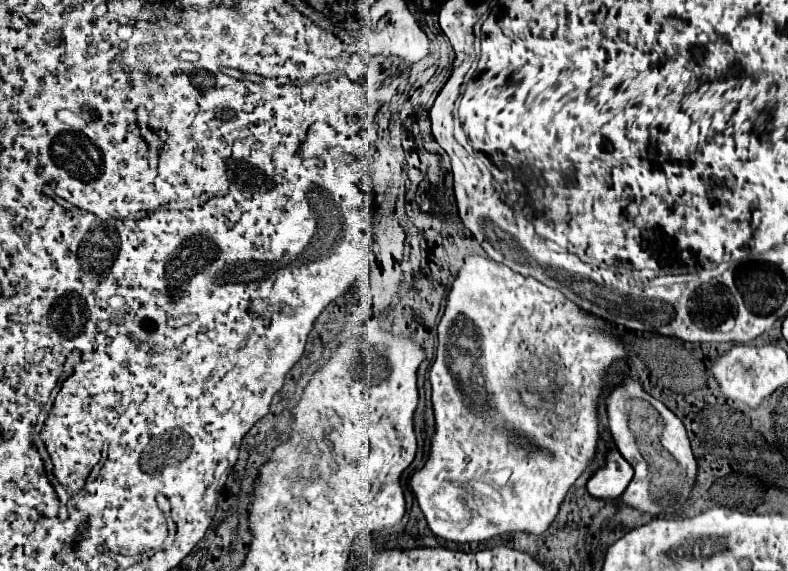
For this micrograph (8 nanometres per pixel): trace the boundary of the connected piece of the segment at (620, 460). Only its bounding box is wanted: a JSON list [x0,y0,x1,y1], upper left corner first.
[586,447,632,499]

